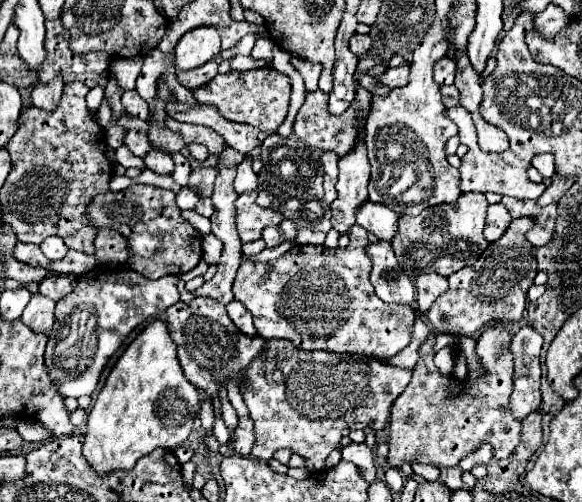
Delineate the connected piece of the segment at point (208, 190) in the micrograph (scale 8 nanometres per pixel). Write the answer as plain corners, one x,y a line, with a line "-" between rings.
219,165
213,169
197,169
193,171
193,175
189,175
189,187
199,195
199,197
211,197
213,193
213,181
219,173

